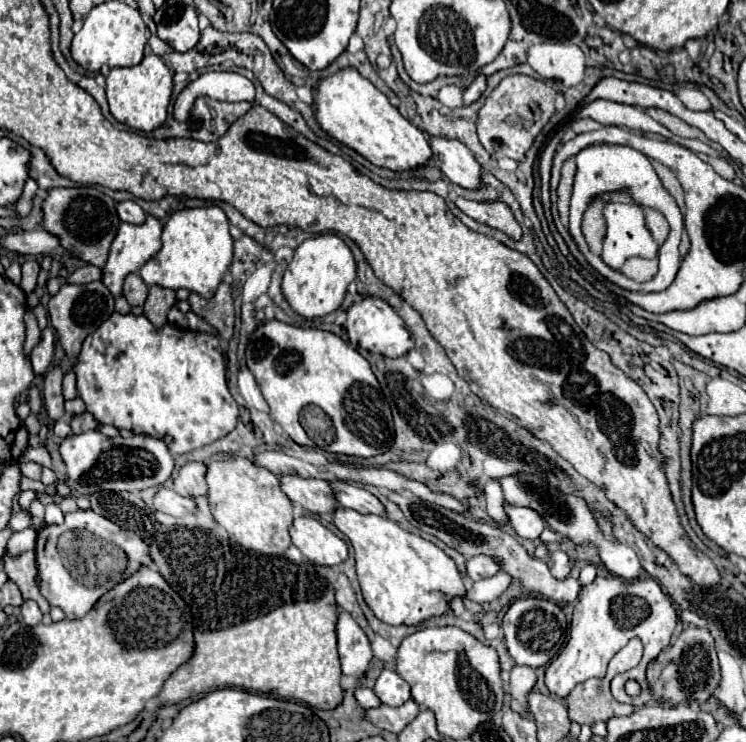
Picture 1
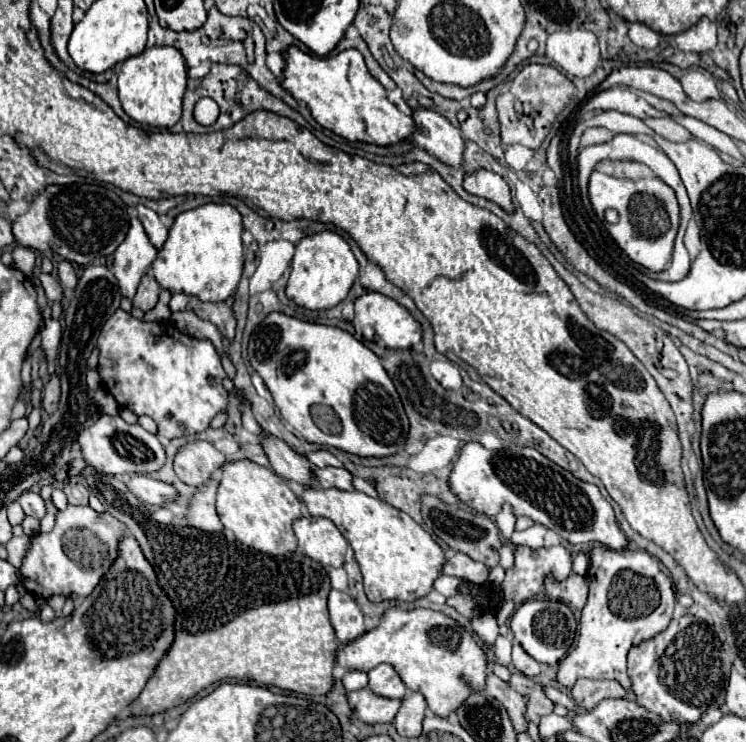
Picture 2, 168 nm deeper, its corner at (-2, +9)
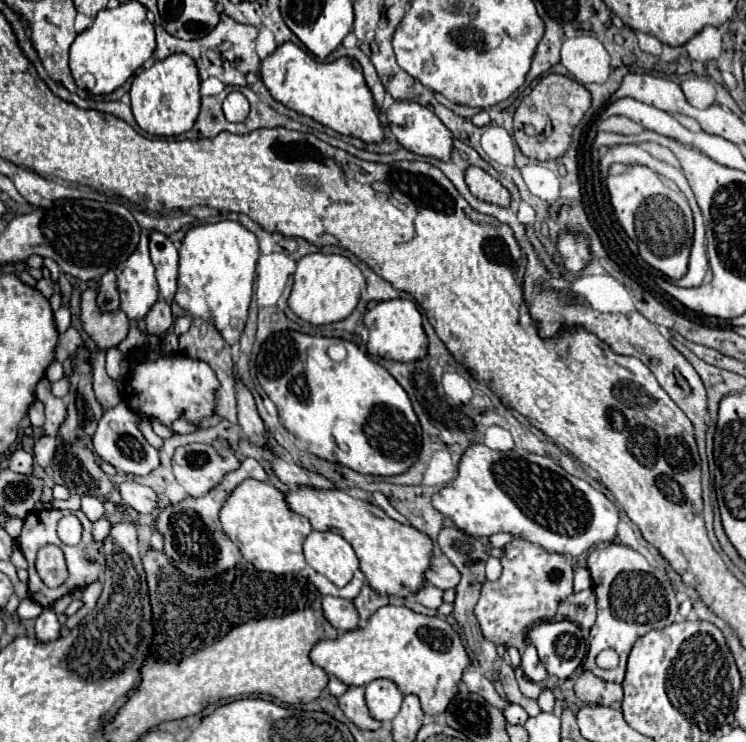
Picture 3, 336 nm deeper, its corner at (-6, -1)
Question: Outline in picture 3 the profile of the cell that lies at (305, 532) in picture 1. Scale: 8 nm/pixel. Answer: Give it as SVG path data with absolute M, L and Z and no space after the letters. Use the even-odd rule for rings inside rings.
M311 531L303 543L307 563L337 587L345 587L359 569L353 547L333 531Z

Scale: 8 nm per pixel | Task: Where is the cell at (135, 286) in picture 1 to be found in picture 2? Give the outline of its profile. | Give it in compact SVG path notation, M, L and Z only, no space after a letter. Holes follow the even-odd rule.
M145 275L137 287L137 293L133 297L133 307L139 307L143 311L149 311L155 307L157 303L157 297L159 297L159 283L151 277L151 275Z

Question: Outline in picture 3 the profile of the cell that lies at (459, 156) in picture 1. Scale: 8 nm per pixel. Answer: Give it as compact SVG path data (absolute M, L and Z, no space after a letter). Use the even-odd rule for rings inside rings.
M395 101L389 109L387 109L387 125L391 129L391 133L395 135L395 139L409 151L423 155L423 157L437 157L437 159L447 159L447 155L451 155L451 131L441 123L441 119L429 111L427 107L415 103L415 101Z

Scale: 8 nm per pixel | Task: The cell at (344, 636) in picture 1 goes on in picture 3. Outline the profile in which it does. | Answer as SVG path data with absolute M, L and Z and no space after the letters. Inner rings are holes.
M325 595L323 597L323 615L337 629L355 629L355 627L359 627L357 609L355 609L353 601L349 601L349 599Z

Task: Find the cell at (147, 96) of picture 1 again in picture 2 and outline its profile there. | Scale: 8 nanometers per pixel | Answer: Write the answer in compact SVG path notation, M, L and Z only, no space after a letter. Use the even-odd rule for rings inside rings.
M151 47L123 61L119 71L119 101L133 121L151 127L171 127L181 117L185 85L187 71L183 55L175 47Z

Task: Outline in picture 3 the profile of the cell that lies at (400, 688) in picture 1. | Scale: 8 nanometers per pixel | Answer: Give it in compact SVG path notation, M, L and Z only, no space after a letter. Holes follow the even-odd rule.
M375 679L365 687L365 703L373 719L387 725L399 713L403 693L389 679Z

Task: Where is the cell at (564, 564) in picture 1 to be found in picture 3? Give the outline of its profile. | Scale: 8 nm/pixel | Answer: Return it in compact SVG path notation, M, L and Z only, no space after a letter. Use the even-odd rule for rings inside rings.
M511 541L503 547L503 573L497 581L483 581L481 597L475 605L475 617L483 637L505 649L525 647L525 637L531 625L553 619L559 603L573 593L573 565L565 555L547 553L543 547L527 541Z

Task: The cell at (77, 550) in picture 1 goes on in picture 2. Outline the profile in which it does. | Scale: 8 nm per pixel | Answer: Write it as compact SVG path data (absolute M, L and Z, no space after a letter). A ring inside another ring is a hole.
M69 505L65 511L57 513L51 533L39 533L33 539L19 569L19 581L31 595L43 599L53 595L63 595L67 599L71 595L87 597L119 557L119 543L125 535L125 525L109 513L97 513L89 505Z

